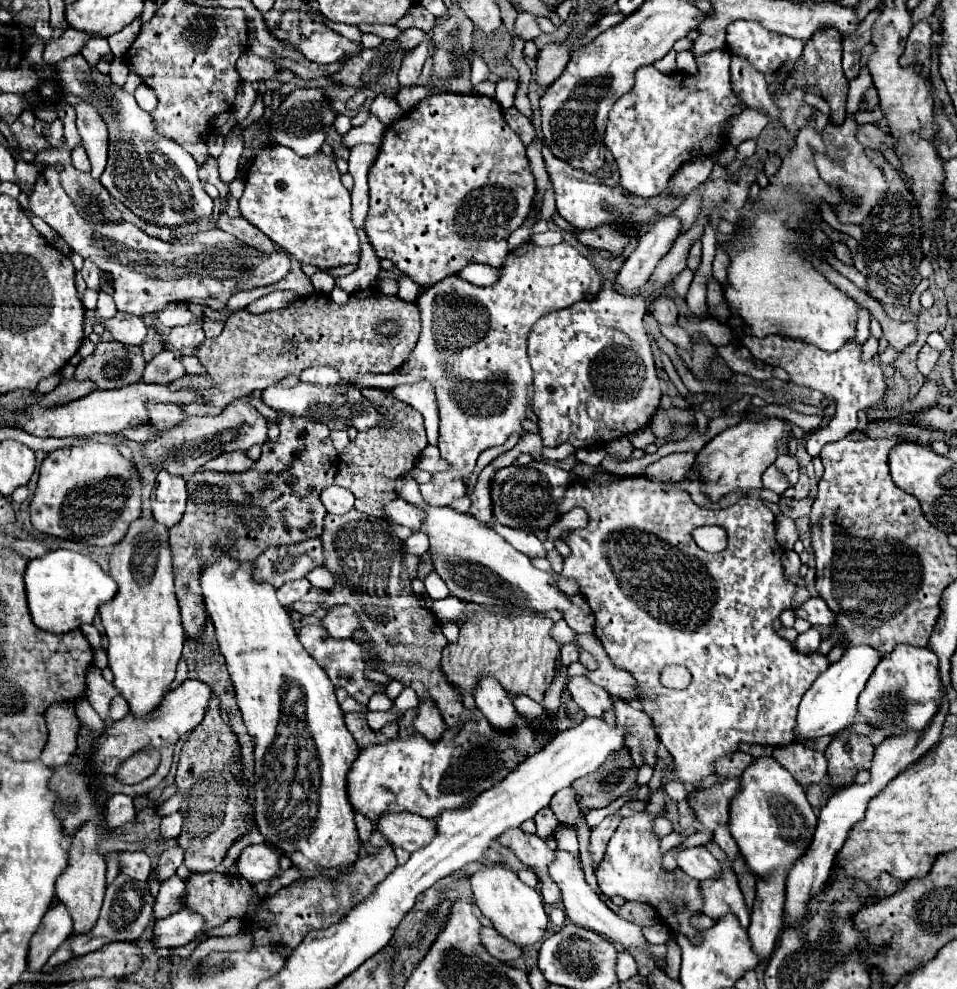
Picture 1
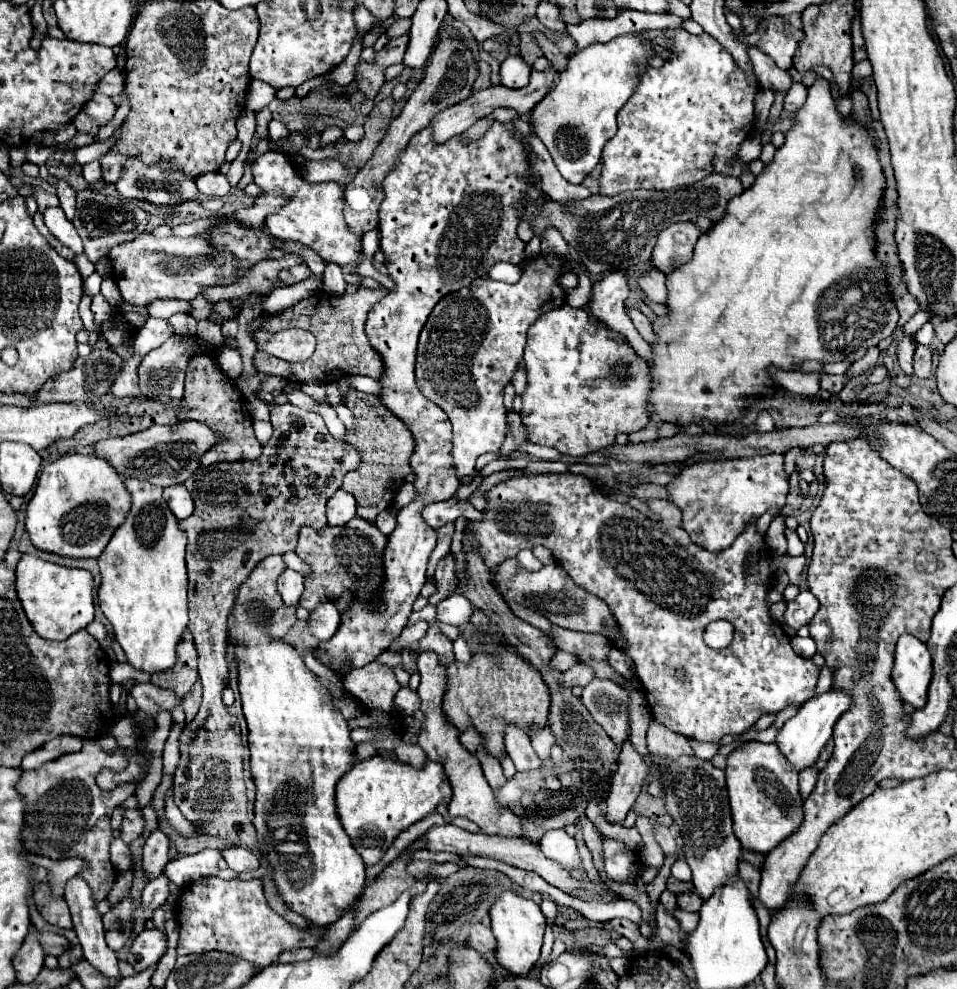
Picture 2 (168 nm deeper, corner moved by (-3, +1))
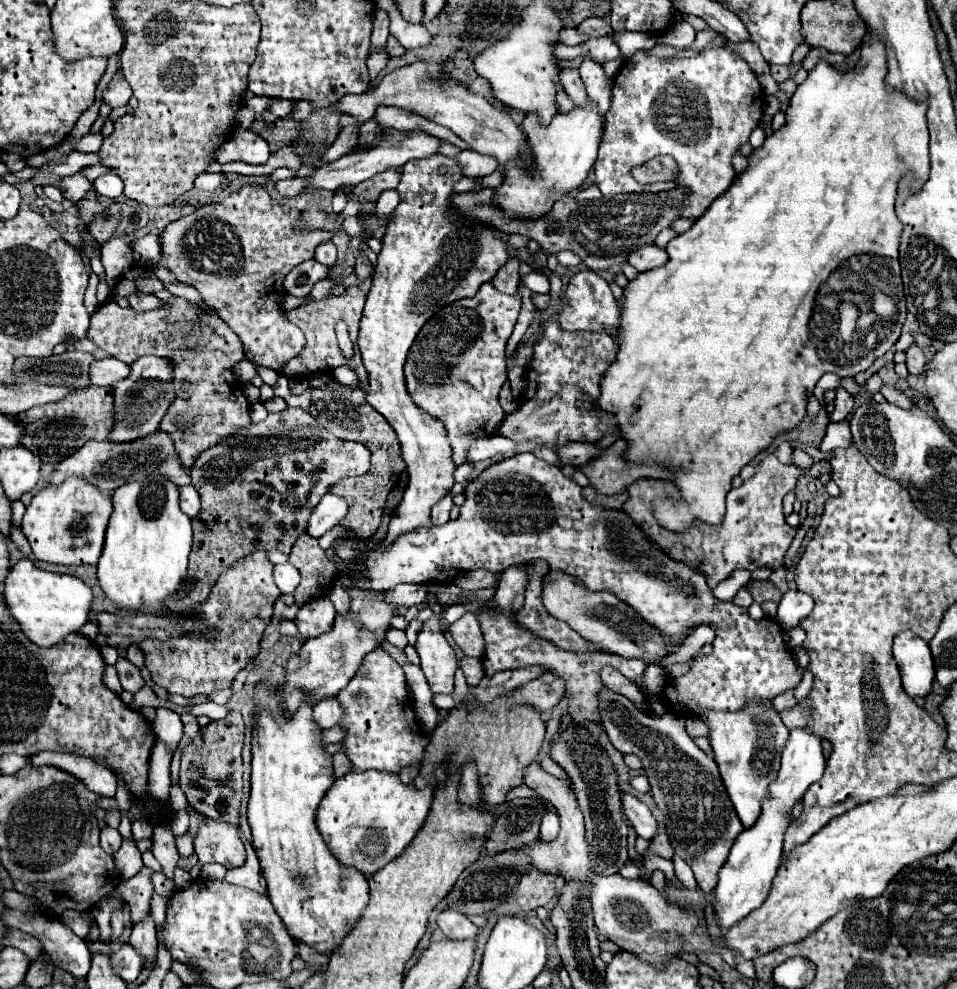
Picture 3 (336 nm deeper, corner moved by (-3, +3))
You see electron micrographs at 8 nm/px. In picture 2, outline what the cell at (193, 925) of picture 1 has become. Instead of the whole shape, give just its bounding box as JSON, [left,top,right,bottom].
[129,929,167,971]

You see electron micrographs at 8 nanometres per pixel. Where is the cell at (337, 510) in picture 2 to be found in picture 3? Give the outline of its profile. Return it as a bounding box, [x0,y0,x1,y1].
[307,493,347,539]

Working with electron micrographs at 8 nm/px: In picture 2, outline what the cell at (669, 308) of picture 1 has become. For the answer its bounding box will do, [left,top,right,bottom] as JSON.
[639,269,667,305]

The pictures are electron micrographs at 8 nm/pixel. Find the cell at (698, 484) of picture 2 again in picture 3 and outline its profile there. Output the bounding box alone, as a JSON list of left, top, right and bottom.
[621,455,801,587]

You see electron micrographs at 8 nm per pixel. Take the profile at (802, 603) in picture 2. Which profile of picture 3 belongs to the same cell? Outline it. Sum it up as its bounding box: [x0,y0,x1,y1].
[777,591,813,629]

